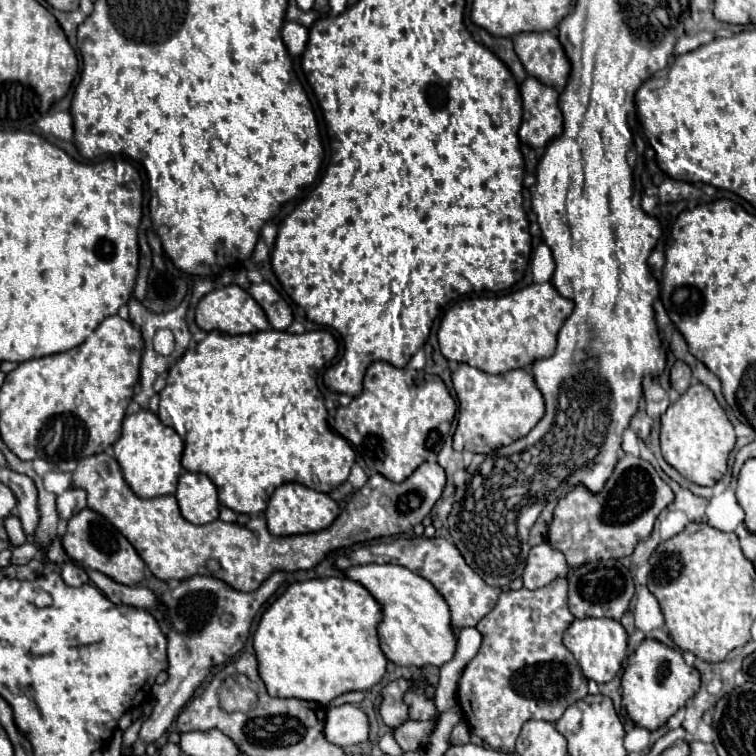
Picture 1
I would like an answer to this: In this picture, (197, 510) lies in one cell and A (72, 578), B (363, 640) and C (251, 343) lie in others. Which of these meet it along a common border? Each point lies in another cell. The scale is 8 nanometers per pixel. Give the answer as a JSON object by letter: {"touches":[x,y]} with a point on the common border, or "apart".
{"A":"apart","B":"apart","C":{"touches":[210,480]}}

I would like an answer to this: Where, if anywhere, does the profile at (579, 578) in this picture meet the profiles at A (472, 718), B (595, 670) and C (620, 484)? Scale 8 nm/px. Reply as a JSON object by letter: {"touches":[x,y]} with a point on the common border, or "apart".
{"A":{"touches":[567,599]},"B":{"touches":[598,617]},"C":{"touches":[594,561]}}

